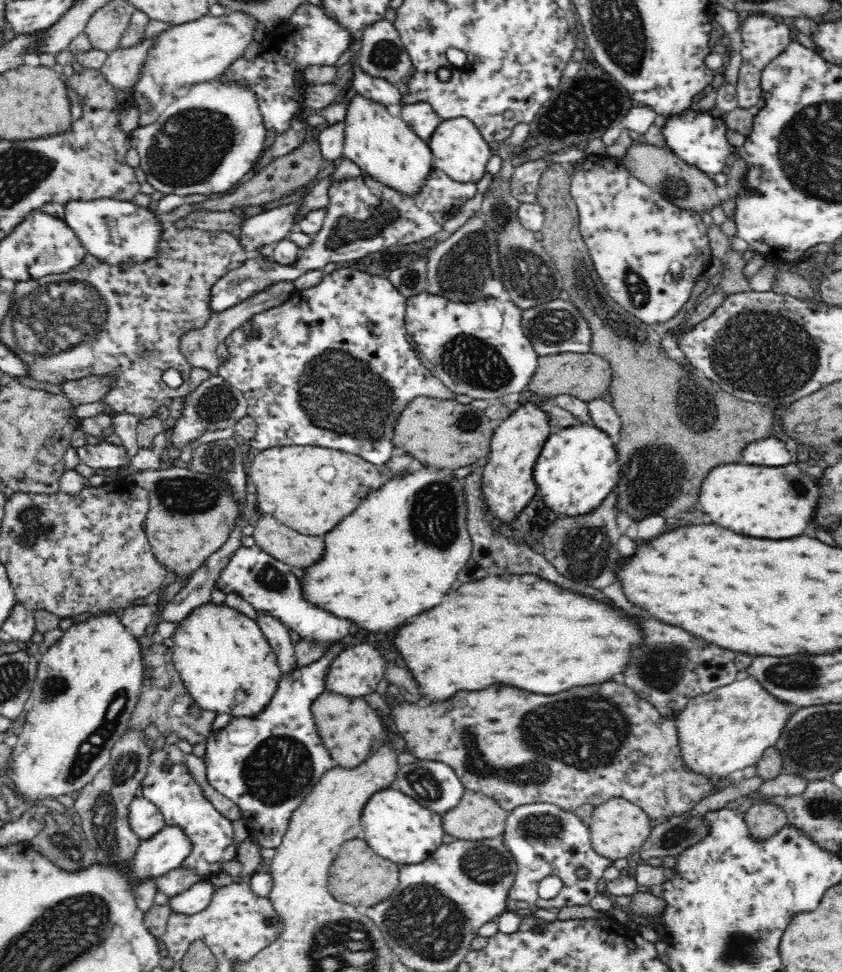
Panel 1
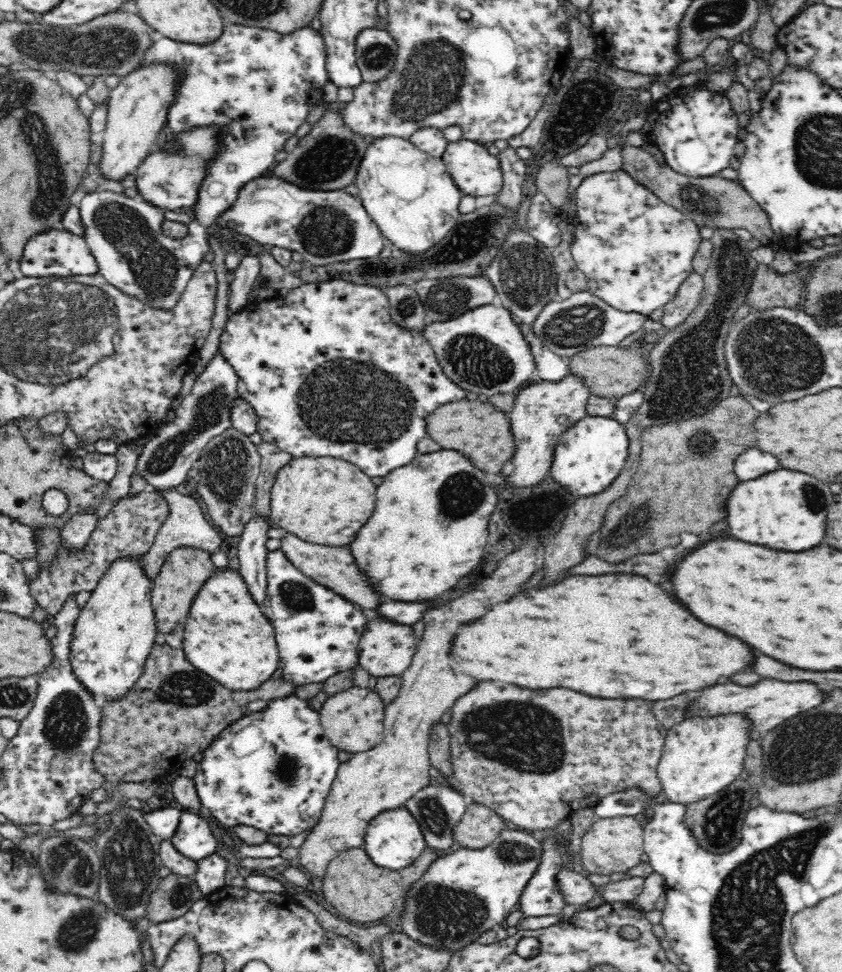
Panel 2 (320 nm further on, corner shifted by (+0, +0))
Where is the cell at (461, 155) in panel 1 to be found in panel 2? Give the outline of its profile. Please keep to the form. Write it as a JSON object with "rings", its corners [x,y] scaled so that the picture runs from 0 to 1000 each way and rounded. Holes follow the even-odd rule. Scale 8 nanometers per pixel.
{"rings":[[[549,142],[536,146],[524,163],[552,201],[587,202],[595,198],[599,184],[594,166],[580,157],[576,147]]]}

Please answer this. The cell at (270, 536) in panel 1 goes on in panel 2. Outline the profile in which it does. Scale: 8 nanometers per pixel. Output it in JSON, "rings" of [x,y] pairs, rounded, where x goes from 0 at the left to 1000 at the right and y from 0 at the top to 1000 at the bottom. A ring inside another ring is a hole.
{"rings":[[[342,549],[340,553],[334,555],[333,566],[337,568],[340,574],[353,582],[362,593],[390,604],[392,607],[400,609],[406,613],[411,613],[416,619],[426,622],[430,626],[447,626],[454,621],[454,613],[449,613],[435,599],[432,588],[425,584],[423,574],[418,572],[413,562],[380,562],[380,560],[366,560],[361,556],[356,556],[349,549]]]}

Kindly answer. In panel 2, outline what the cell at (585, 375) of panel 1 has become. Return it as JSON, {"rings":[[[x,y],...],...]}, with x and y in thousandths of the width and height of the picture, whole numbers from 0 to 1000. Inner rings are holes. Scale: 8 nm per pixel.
{"rings":[[[701,357],[679,367],[676,383],[690,387],[703,406],[721,407],[733,412],[743,407],[746,401],[753,402],[760,397],[766,397],[765,391],[771,388],[773,374],[757,364],[752,357]]]}

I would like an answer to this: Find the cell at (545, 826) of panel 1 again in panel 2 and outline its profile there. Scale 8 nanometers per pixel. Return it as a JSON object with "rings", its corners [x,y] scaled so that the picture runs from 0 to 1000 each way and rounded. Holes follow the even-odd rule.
{"rings":[[[643,856],[637,859],[644,867],[645,880],[637,899],[628,905],[618,923],[615,936],[625,943],[658,942],[670,934],[670,923],[663,917],[660,899],[665,889],[679,892],[673,876],[677,867],[670,869],[660,867],[654,862],[653,856]]]}

